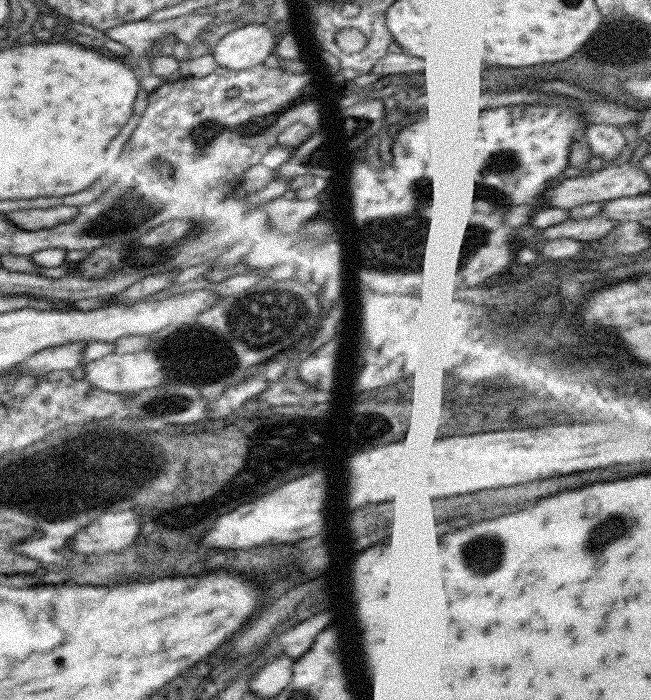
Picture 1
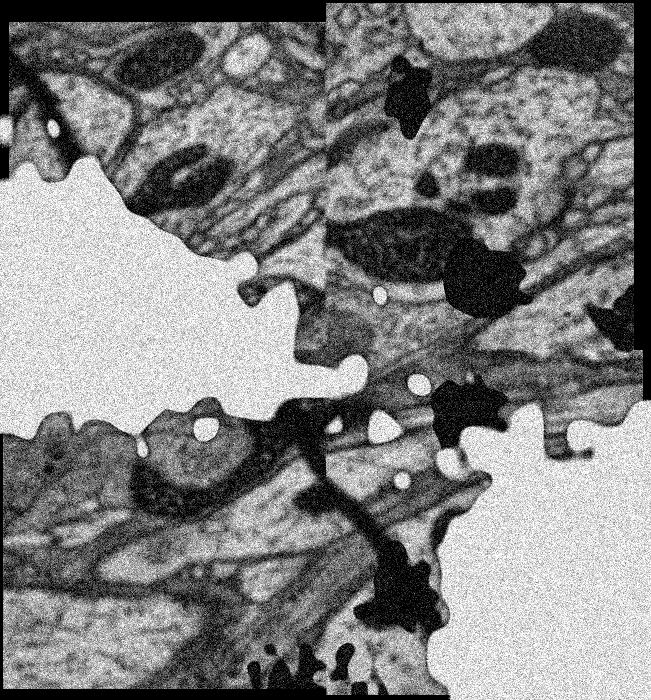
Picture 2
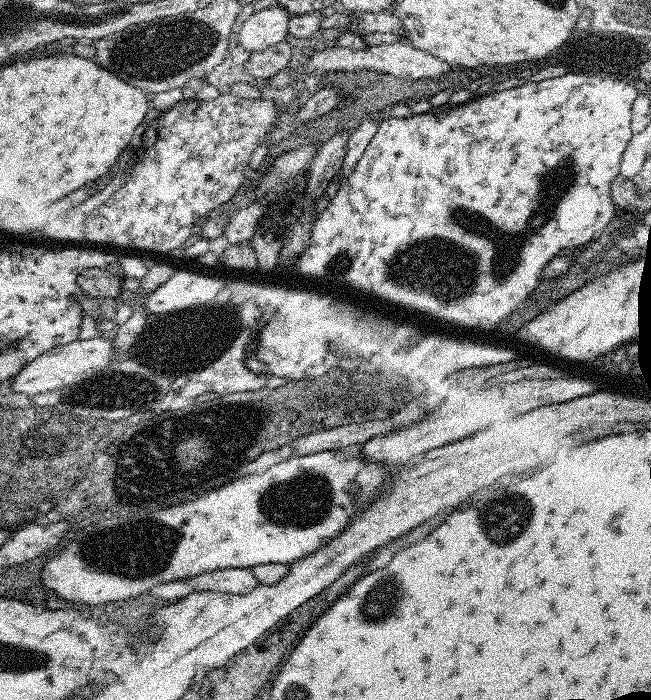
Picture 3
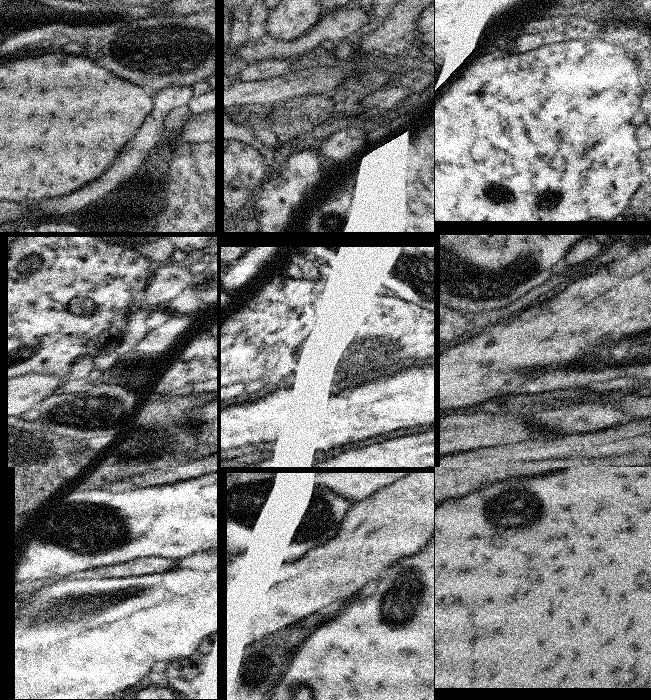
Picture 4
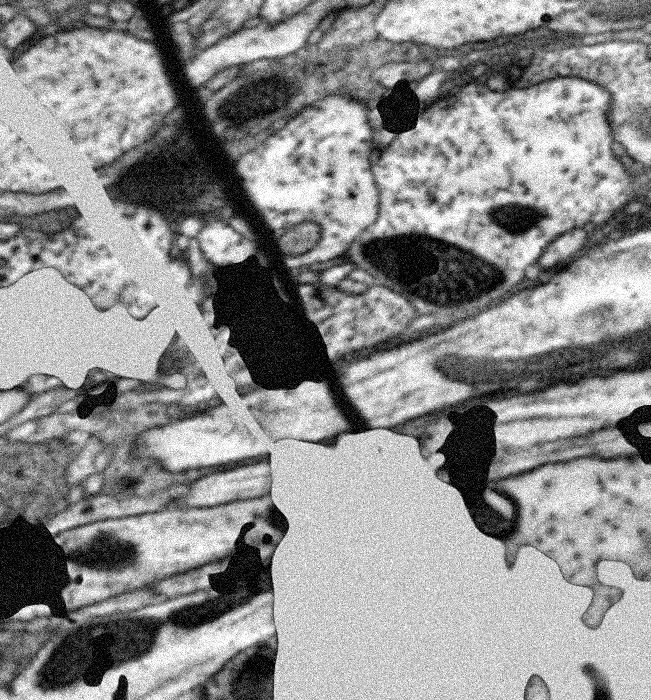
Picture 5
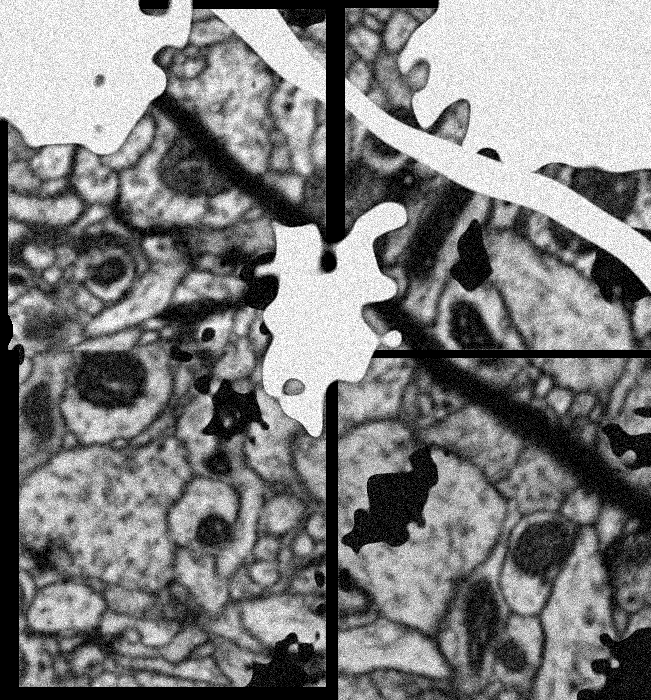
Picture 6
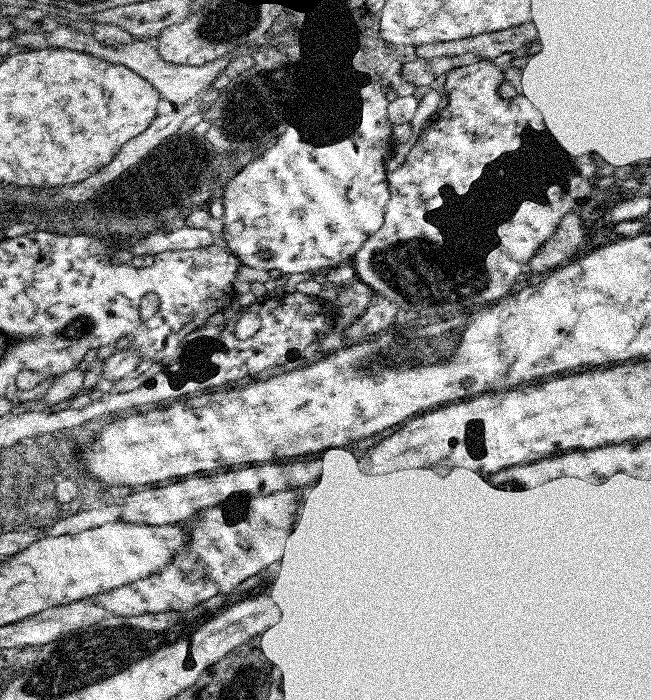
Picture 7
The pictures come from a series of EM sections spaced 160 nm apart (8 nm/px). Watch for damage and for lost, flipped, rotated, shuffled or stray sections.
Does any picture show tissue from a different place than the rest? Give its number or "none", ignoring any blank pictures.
6

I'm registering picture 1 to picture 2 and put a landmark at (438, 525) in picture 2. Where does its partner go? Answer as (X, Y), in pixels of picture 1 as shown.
(477, 537)

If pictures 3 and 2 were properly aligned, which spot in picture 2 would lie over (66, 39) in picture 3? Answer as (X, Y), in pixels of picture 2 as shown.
(58, 53)

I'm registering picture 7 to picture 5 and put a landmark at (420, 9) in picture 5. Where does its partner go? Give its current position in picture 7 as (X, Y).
(419, 13)

